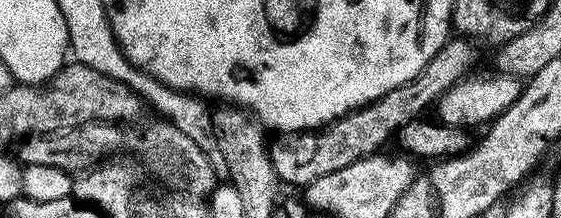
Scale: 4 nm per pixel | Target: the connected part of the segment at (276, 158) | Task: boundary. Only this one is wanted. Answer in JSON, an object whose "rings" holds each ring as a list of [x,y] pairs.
{"rings":[[[462,36],[452,37],[443,45],[439,55],[425,68],[425,72],[421,72],[421,76],[417,76],[417,80],[413,80],[409,85],[389,92],[389,96],[374,102],[372,106],[367,106],[366,109],[358,110],[354,114],[348,114],[342,122],[334,123],[318,131],[318,133],[308,132],[292,137],[290,140],[279,140],[283,142],[272,141],[269,146],[269,153],[271,155],[271,163],[277,172],[280,183],[287,185],[288,182],[291,186],[306,188],[309,184],[316,182],[321,176],[333,176],[333,172],[341,172],[341,168],[349,168],[353,164],[357,164],[357,160],[372,158],[375,154],[380,153],[384,149],[383,145],[395,133],[396,137],[396,135],[406,130],[416,120],[422,119],[426,115],[423,113],[430,106],[432,109],[443,95],[447,94],[452,87],[463,81],[464,78],[468,77],[476,69],[476,67],[474,68],[475,46],[476,43],[474,41]]]}

